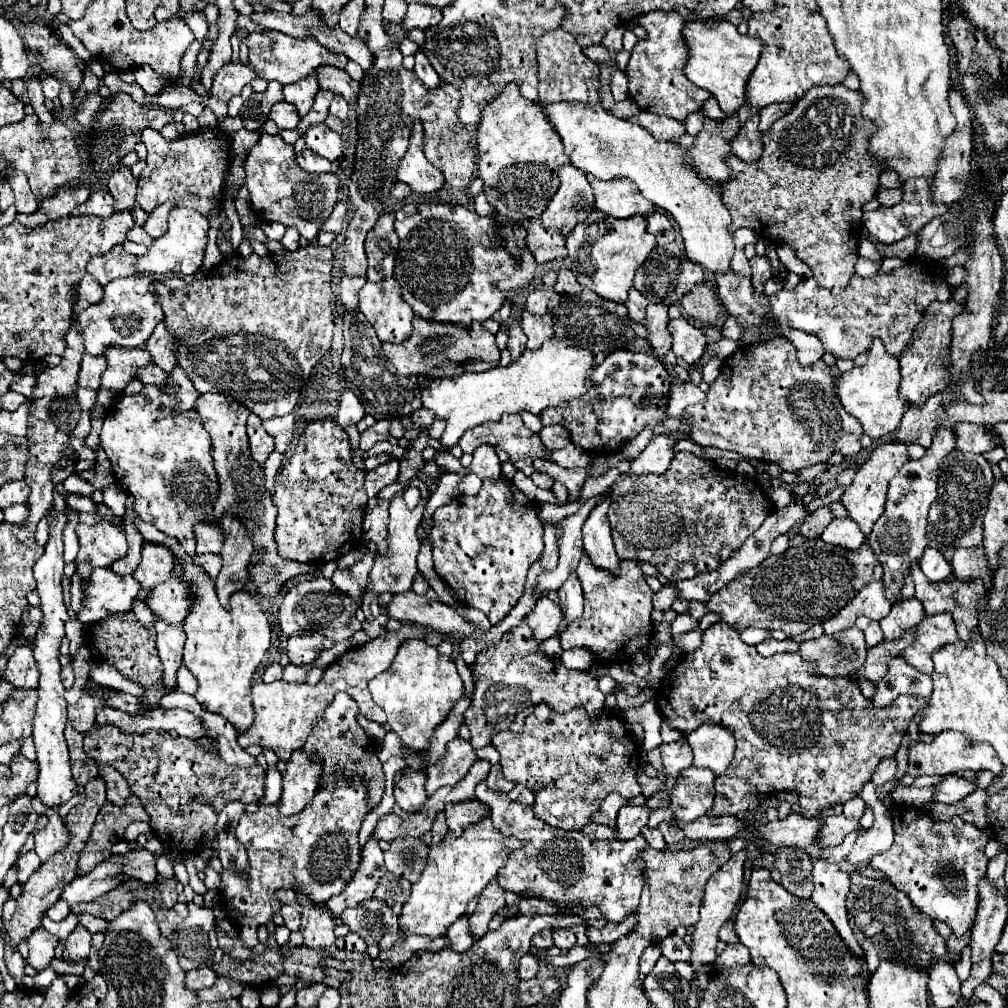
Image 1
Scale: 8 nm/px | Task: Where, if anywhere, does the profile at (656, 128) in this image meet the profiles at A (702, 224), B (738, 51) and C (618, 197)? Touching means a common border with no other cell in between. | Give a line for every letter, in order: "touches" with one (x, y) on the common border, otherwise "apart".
A: touches (648, 130)
B: apart
C: apart

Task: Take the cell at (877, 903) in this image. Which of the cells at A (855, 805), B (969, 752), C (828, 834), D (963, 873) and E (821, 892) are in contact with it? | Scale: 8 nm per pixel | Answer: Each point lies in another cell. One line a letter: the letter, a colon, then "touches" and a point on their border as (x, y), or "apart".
A: apart
B: apart
C: apart
D: touches (909, 899)
E: touches (847, 916)

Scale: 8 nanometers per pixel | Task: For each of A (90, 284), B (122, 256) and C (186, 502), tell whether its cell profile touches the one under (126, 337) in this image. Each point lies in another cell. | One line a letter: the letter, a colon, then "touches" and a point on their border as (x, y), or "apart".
A: touches (94, 303)
B: touches (121, 277)
C: apart

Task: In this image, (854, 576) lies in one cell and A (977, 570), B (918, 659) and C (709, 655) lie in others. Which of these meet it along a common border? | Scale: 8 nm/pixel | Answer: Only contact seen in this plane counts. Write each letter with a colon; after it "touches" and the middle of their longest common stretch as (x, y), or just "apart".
A: apart
B: apart
C: touches (729, 626)

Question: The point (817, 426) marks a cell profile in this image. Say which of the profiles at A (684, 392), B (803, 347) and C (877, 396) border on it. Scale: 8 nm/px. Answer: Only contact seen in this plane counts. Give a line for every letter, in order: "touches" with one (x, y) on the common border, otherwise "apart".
A: touches (694, 403)
B: touches (796, 352)
C: touches (844, 407)

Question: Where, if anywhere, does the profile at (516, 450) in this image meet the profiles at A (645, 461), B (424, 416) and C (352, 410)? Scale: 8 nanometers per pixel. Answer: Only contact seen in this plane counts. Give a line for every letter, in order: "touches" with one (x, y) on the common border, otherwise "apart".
A: apart
B: apart
C: apart

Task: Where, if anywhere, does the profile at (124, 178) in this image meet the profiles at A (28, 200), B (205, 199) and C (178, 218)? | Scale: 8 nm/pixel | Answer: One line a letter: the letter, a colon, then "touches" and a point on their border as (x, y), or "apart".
A: apart
B: touches (137, 189)
C: apart

